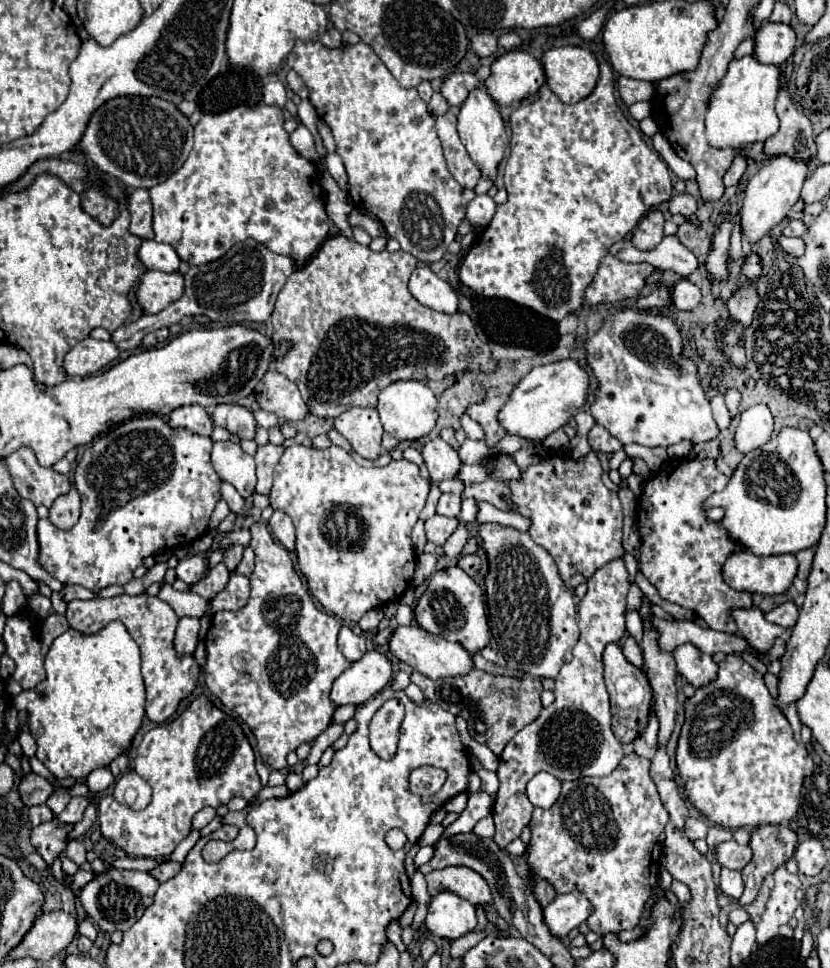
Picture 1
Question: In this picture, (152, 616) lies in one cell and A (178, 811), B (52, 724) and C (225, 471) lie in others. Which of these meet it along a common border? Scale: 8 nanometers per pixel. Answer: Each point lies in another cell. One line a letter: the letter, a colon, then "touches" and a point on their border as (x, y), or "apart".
A: touches (161, 722)
B: touches (135, 643)
C: apart

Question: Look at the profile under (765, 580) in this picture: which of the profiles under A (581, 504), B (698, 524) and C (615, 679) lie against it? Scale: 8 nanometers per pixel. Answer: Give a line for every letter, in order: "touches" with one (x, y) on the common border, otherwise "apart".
A: apart
B: touches (723, 578)
C: apart

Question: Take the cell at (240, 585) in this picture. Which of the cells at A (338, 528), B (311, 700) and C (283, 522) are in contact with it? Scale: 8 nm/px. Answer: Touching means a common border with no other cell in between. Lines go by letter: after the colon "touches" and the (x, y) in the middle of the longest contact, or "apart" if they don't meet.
A: apart
B: touches (240, 607)
C: apart

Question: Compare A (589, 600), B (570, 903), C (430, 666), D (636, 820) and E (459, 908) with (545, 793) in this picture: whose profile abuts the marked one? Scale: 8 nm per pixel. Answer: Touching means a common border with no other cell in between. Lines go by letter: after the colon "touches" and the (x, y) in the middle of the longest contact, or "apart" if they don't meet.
A: touches (533, 776)
B: apart
C: apart
D: touches (555, 800)
E: apart

